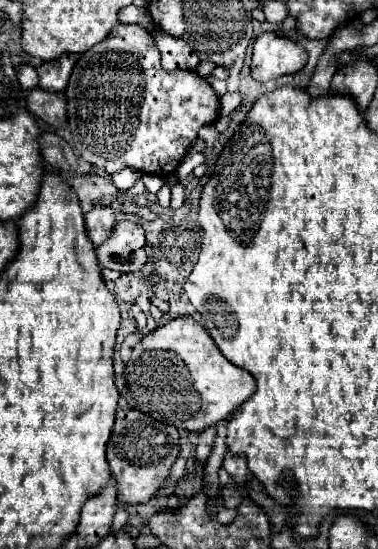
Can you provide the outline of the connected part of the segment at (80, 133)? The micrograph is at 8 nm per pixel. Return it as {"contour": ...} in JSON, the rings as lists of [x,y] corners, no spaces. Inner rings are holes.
{"contour":[[[137,24],[113,26],[113,30],[107,34],[105,40],[101,40],[91,50],[81,54],[65,88],[65,96],[69,102],[67,116],[69,116],[69,130],[75,142],[75,152],[83,160],[91,162],[93,166],[97,166],[107,174],[115,174],[123,168],[135,168],[139,172],[159,176],[171,174],[181,164],[187,148],[197,140],[199,128],[219,118],[219,98],[209,86],[209,82],[191,70],[175,70],[175,72],[163,70],[153,36]],[[123,74],[125,84],[131,84],[125,86],[125,90],[133,88],[131,92],[115,88],[115,84],[123,80],[119,78]]]}

